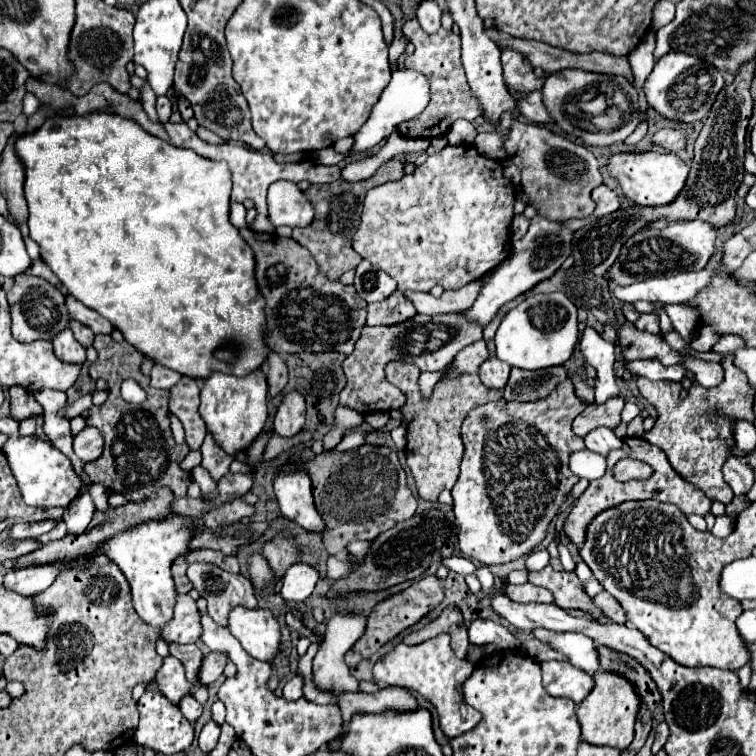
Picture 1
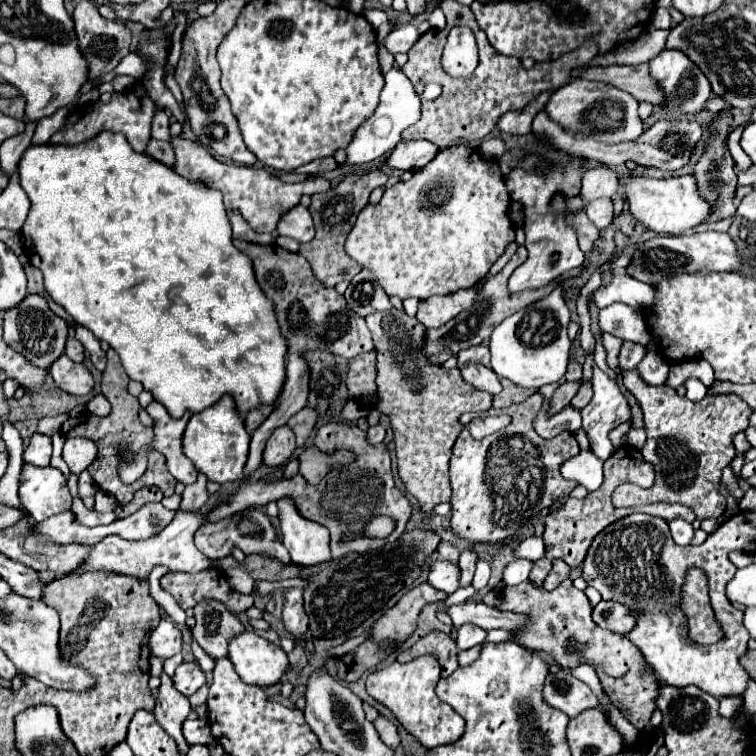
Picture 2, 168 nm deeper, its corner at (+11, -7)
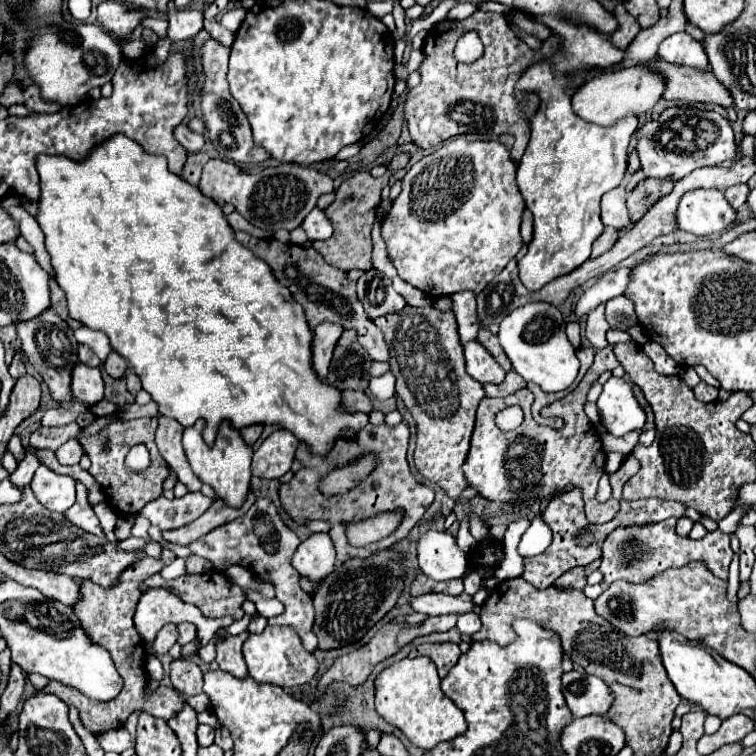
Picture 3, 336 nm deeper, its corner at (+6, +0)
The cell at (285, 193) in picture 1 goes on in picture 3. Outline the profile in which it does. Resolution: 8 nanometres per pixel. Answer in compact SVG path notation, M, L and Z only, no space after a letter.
M314 208L306 220L302 222L302 228L304 232L308 234L308 238L314 242L314 240L326 240L332 236L332 224L330 220L324 216L324 212L320 208Z

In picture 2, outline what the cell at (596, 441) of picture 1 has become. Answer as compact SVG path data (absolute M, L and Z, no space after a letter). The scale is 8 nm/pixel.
M593 367L593 391L591 403L581 411L582 424L589 435L591 451L607 461L615 451L609 433L617 425L631 421L631 409L617 383L597 367Z

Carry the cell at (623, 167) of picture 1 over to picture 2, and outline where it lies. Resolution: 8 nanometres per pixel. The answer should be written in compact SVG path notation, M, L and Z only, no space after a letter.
M693 175L671 177L671 179L627 177L623 183L627 187L627 203L631 207L631 215L655 233L685 235L693 227L705 223L711 215L711 205L701 197Z

